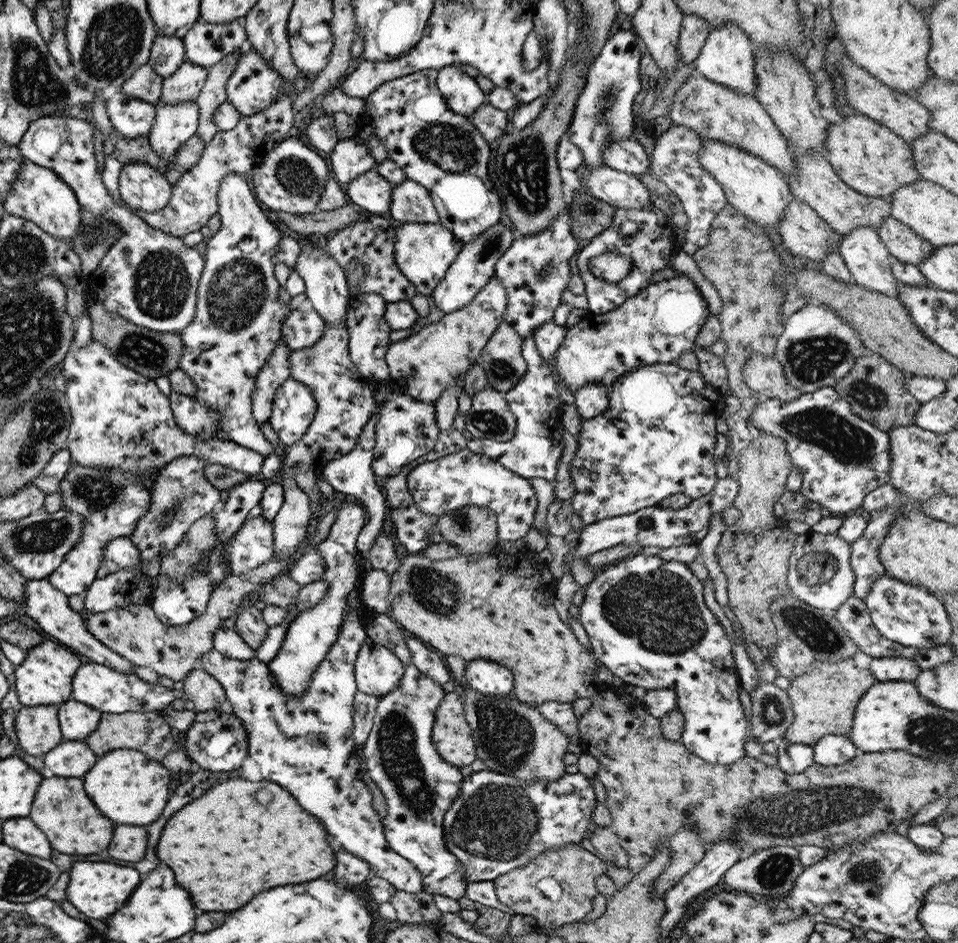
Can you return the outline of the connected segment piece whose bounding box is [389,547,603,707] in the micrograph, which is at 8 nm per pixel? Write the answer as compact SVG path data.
M527 547L514 554L506 554L504 551L496 549L491 550L488 553L483 553L481 558L476 558L475 560L471 559L471 562L468 562L469 559L469 556L466 556L466 558L458 556L449 558L449 560L445 561L431 560L421 552L409 554L402 558L402 560L400 560L400 568L397 568L396 572L391 574L389 596L392 599L391 606L393 620L411 636L415 636L444 657L460 656L460 658L463 658L467 662L482 658L484 660L494 660L494 662L506 666L506 668L509 668L512 671L514 676L514 697L526 705L536 707L537 705L544 704L544 702L548 702L548 700L560 703L571 703L578 700L578 698L592 699L599 689L603 688L602 683L598 680L598 676L596 675L596 670L598 670L596 657L578 642L572 629L566 624L564 617L558 614L555 608L555 585L558 577L550 572L550 567L546 562L540 560L540 557L538 557L538 549Z

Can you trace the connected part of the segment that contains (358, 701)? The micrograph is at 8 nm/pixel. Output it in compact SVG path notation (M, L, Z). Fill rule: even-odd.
M356 691L353 702L352 731L356 748L361 747L370 734L380 698L380 696L370 696Z

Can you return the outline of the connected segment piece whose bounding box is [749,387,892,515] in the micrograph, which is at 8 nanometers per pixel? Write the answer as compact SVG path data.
M833 387L820 388L788 403L763 398L761 404L749 414L749 418L761 432L780 438L786 444L792 468L802 472L803 485L799 491L809 504L815 502L832 513L844 514L860 507L869 492L890 482L892 457L889 434L861 420Z

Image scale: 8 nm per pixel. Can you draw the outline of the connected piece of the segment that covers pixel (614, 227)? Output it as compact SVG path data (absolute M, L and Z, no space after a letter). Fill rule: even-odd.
M652 202L648 208L616 208L612 224L589 241L590 243L579 251L577 265L585 284L588 310L596 314L610 312L618 308L623 302L650 285L652 274L669 266L670 257L679 250L675 226L670 222L670 218L662 210L658 210ZM606 252L616 252L622 256L628 256L632 260L630 273L618 283L610 283L600 279L590 271L590 265L588 265L590 260L600 254L606 254Z

